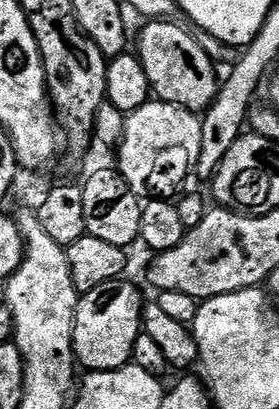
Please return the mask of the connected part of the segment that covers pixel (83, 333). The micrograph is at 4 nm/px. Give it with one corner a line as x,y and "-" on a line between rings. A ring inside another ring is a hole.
117,280
98,284
90,292
79,295
76,303
76,319
72,333
72,352
85,371
117,370
129,365
132,347
142,334
142,315
146,305
140,299
140,290
132,282

